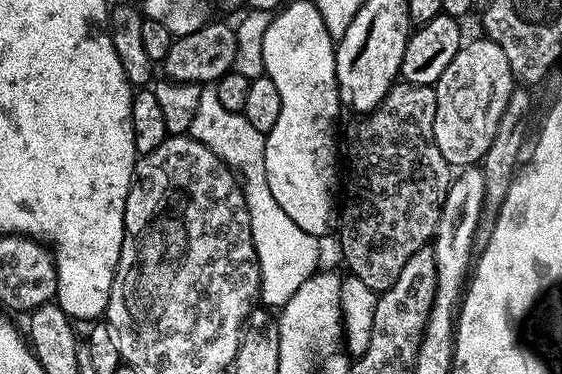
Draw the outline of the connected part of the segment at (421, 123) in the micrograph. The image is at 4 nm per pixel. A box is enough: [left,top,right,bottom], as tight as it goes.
[337,81,453,292]

